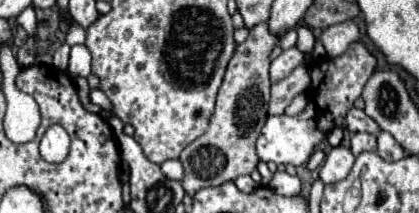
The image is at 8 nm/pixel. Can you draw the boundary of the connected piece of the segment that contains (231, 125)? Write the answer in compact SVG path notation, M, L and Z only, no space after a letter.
M261 22L259 26L251 28L249 38L237 46L219 88L217 106L209 128L179 156L185 170L185 176L181 180L185 194L195 196L195 192L201 188L215 188L225 182L233 182L237 176L251 174L257 168L259 156L255 152L255 142L269 116L269 54L277 42L279 36L273 36L267 24Z

